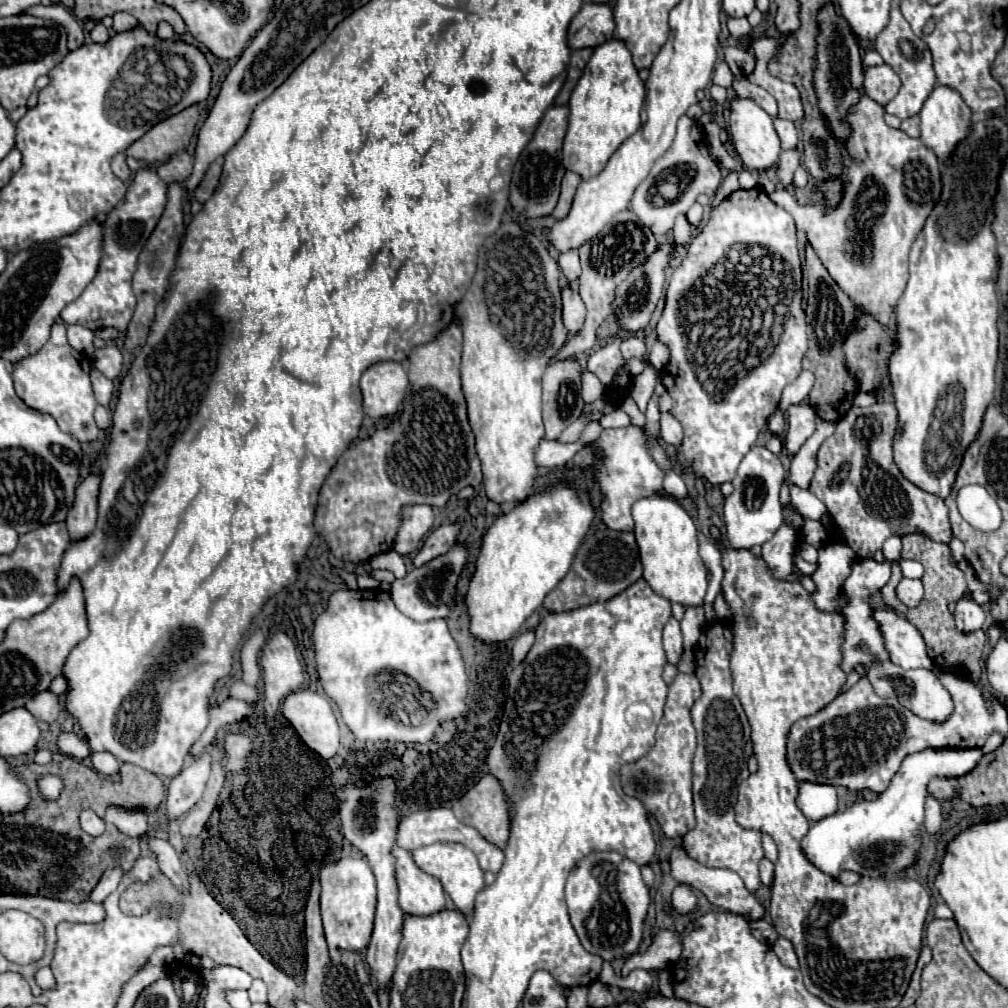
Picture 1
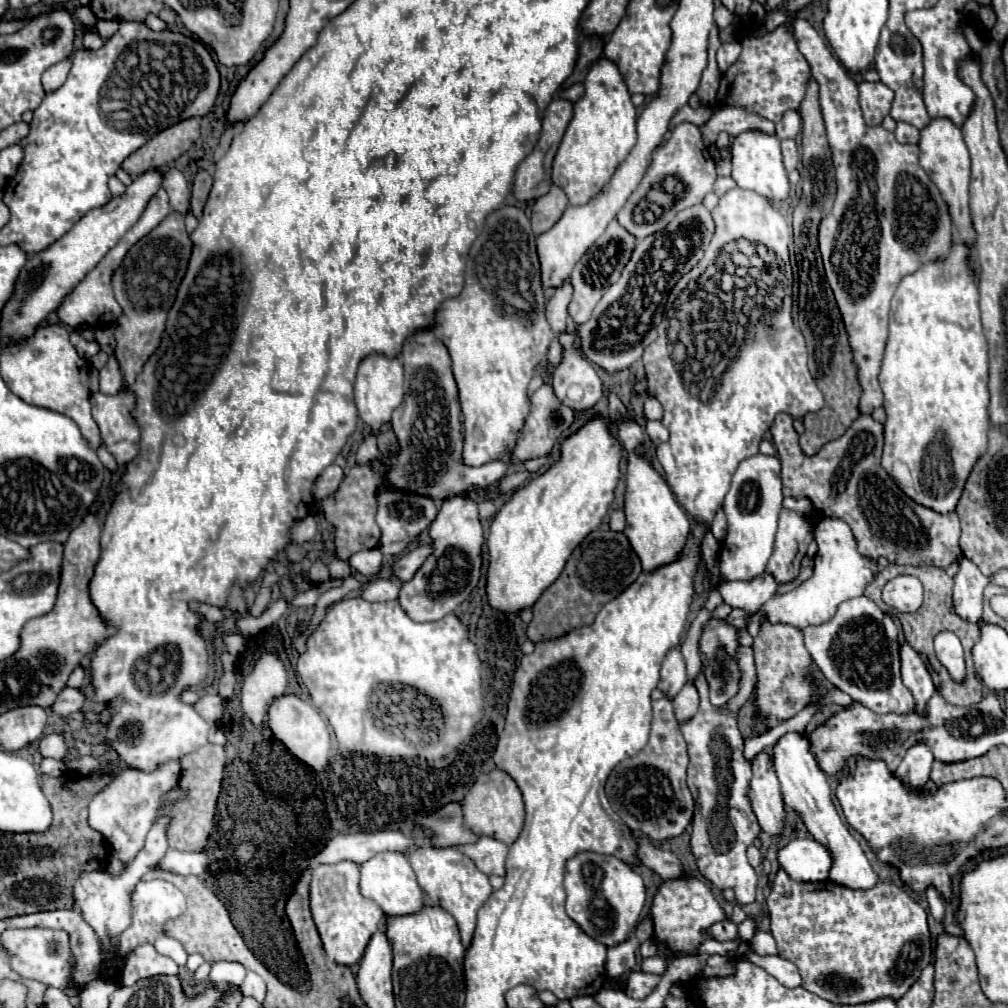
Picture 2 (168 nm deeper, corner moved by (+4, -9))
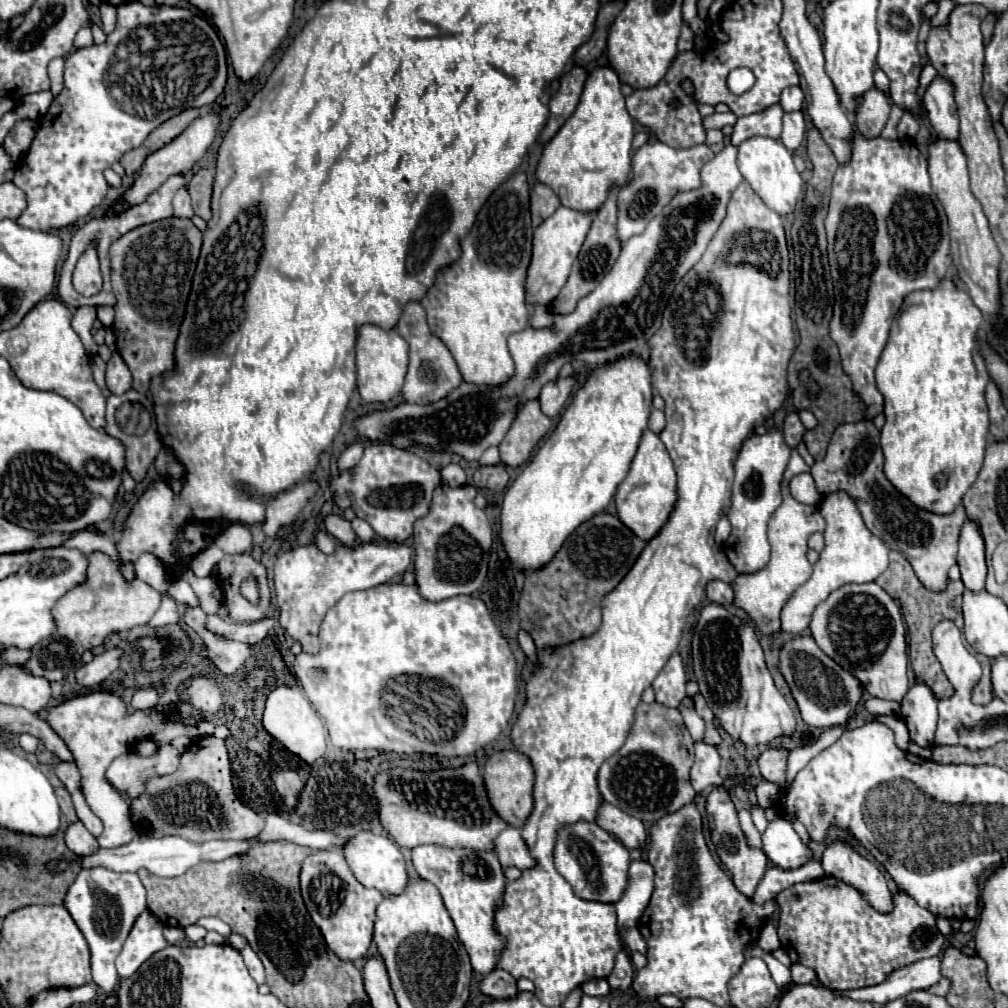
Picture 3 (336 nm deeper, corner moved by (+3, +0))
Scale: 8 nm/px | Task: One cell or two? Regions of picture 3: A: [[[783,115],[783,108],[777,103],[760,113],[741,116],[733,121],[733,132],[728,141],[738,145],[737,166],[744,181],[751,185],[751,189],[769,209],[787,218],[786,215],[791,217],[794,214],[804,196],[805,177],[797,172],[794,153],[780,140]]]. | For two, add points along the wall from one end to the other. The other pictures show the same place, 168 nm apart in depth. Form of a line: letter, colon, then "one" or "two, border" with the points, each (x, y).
A: two, border (779, 139), (757, 135), (746, 138), (738, 145)

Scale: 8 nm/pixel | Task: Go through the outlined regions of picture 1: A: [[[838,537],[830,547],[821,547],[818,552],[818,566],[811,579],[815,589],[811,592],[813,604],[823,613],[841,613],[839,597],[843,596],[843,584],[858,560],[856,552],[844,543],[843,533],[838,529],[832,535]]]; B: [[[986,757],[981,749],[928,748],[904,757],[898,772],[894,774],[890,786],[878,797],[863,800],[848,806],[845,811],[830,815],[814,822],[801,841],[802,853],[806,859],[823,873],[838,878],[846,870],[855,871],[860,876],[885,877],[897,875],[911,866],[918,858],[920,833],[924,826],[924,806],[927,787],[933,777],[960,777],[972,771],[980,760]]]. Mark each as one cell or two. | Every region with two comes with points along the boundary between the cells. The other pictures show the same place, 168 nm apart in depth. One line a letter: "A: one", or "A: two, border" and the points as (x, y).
A: one
B: one

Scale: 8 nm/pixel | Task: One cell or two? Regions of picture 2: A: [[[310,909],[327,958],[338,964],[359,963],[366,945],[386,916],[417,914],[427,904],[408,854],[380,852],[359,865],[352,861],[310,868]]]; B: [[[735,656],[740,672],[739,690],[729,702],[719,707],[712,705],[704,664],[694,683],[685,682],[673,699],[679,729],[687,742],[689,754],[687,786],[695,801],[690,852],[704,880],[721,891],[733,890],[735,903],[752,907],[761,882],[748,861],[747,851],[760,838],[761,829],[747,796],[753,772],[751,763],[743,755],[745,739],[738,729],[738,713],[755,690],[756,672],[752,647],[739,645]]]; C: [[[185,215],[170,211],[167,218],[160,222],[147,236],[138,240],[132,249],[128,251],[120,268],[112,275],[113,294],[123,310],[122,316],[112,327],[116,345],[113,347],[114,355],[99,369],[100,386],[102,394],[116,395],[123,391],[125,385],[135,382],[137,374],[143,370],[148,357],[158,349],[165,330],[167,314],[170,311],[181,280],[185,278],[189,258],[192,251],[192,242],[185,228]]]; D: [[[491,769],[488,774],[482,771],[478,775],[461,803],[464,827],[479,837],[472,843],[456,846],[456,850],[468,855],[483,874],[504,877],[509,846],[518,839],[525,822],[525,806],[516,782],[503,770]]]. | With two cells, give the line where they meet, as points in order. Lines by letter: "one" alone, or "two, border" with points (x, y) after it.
A: two, border (360, 865), (359, 889), (379, 907), (385, 916)
B: two, border (694, 683), (693, 685), (698, 695), (697, 709), (690, 717), (679, 723)
C: two, border (114, 354), (120, 369), (125, 384)
D: two, border (479, 836), (489, 835), (508, 846)

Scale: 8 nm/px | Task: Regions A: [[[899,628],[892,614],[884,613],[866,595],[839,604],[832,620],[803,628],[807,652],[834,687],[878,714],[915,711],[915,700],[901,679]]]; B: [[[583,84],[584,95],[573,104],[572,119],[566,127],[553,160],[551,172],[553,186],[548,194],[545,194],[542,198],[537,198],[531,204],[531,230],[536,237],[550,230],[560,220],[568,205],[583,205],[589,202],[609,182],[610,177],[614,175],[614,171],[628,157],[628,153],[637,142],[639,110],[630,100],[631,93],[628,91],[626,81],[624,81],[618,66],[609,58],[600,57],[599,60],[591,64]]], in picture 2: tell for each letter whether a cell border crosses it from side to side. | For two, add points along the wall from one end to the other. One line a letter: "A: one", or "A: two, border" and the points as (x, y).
A: one
B: two, border (553, 185), (556, 184), (567, 195), (569, 204)

